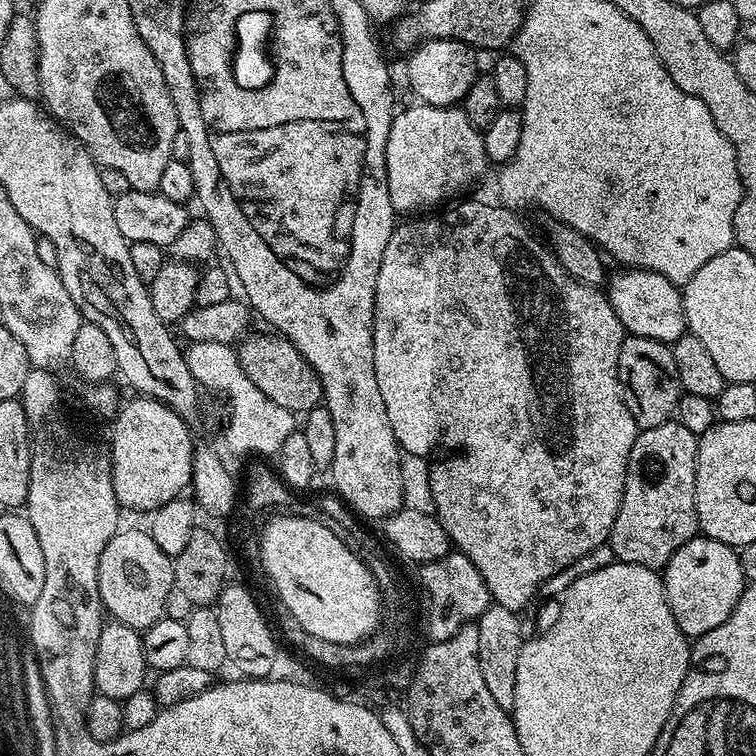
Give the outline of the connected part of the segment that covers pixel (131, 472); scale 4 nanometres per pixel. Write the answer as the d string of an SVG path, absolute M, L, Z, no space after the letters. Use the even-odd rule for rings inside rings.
M142 395L135 399L128 405L125 403L114 417L116 429L112 432L110 448L113 488L121 509L133 508L151 514L191 485L194 439L184 419L161 400Z

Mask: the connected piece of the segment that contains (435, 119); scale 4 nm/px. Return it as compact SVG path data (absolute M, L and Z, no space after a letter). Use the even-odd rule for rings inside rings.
M419 102L413 103L413 108L404 108L395 113L392 118L392 125L388 131L388 141L386 142L386 178L388 179L388 189L390 190L390 202L394 206L394 210L398 214L404 212L412 212L408 214L416 214L421 210L428 210L431 204L436 204L439 200L444 200L447 196L452 196L455 192L460 192L463 188L468 188L480 175L483 174L487 168L490 168L490 161L486 150L484 149L484 137L481 129L475 128L470 122L470 118L466 118L463 107L453 106L447 108L446 106L430 106L429 104L421 104Z

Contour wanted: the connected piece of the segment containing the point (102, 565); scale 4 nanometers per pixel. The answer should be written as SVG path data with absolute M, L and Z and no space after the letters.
M136 528L129 532L117 531L102 550L98 562L98 590L103 611L111 619L137 630L165 619L164 607L168 604L168 595L173 595L176 582L173 563L173 557L163 553L147 531L139 532Z

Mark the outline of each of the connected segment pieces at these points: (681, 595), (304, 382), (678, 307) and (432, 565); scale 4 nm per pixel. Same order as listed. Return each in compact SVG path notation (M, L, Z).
M698 534L693 540L682 545L668 559L668 563L662 569L662 575L670 614L674 614L674 622L678 622L678 630L682 630L682 634L689 638L705 636L707 632L714 630L714 626L722 626L722 622L726 622L726 618L730 618L738 598L746 587L739 551L728 544L711 540L709 536L703 534Z
M274 332L265 333L251 333L237 347L237 360L250 382L290 414L303 414L317 407L323 401L323 392L316 372L288 339Z
M625 267L624 272L616 272L607 277L606 295L612 304L614 314L622 322L625 333L654 338L658 342L671 344L679 336L685 335L684 298L681 289L657 272L647 272L644 268Z
M449 550L442 558L430 561L419 569L424 600L428 603L428 640L435 642L450 638L463 624L476 622L493 603L492 595L482 582L482 574L466 554Z

